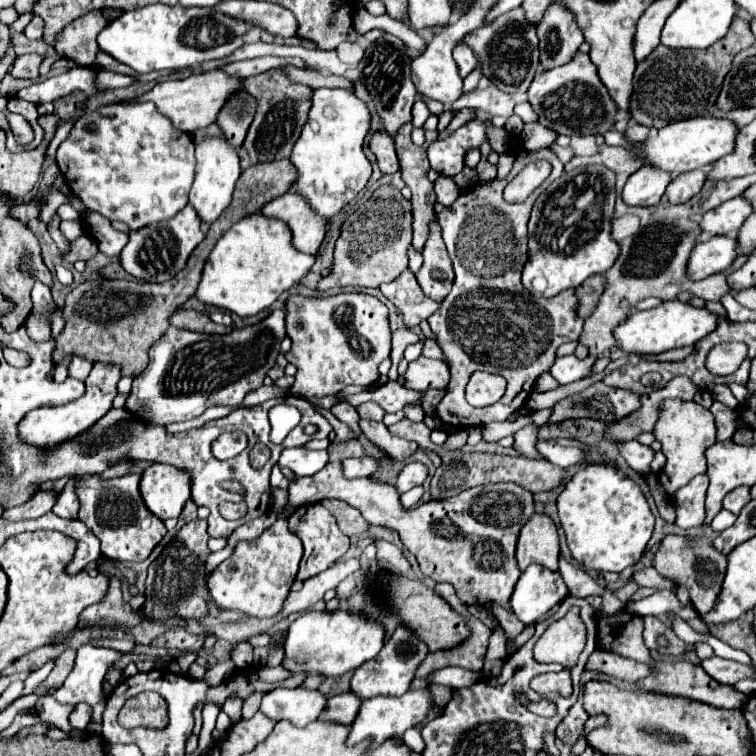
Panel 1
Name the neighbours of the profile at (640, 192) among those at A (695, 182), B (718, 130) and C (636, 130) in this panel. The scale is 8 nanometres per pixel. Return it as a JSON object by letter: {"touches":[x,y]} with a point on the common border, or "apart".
{"A":{"touches":[667,187]},"B":{"touches":[660,167]},"C":"apart"}

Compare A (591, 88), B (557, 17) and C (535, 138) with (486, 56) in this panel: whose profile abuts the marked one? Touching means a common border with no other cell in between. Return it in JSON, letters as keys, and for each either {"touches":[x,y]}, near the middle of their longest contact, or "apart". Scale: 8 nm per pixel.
{"A":{"touches":[532,80]},"B":{"touches":[538,47]},"C":"apart"}

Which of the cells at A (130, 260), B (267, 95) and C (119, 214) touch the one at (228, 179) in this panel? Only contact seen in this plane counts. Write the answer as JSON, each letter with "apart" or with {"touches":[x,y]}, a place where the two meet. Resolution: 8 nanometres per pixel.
{"A":{"touches":[196,212]},"B":{"touches":[239,160]},"C":{"touches":[194,174]}}

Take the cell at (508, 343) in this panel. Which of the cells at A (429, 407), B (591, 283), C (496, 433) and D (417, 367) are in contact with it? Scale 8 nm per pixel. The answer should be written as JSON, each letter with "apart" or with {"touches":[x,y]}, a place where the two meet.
{"A":{"touches":[438,402]},"B":{"touches":[578,305]},"C":{"touches":[494,421]},"D":{"touches":[449,374]}}

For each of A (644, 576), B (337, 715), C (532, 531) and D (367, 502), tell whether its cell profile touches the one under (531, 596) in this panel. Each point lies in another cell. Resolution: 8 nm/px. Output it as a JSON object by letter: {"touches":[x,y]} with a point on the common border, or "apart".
{"A":"apart","B":"apart","C":{"touches":[539,564]},"D":{"touches":[513,590]}}

